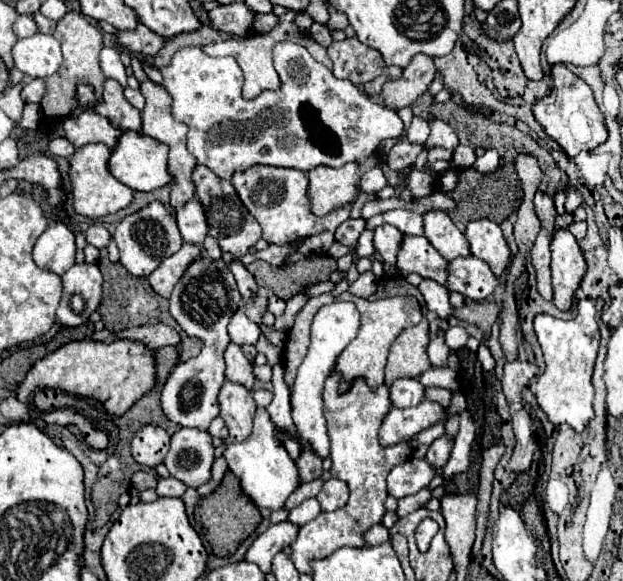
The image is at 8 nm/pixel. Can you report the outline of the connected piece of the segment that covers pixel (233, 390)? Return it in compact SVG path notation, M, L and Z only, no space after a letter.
M225 380L219 392L219 406L221 406L221 418L229 428L225 444L245 440L251 434L253 416L257 408L253 394L245 386Z

